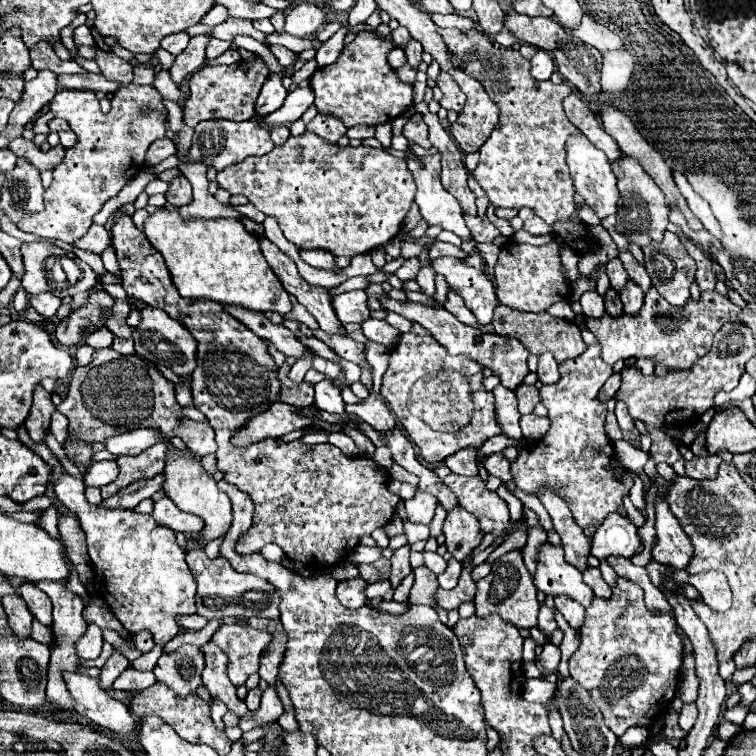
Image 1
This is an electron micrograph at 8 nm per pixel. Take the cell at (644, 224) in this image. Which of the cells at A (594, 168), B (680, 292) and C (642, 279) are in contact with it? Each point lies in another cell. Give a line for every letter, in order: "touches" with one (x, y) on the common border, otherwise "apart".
A: touches (617, 186)
B: touches (655, 242)
C: touches (621, 234)

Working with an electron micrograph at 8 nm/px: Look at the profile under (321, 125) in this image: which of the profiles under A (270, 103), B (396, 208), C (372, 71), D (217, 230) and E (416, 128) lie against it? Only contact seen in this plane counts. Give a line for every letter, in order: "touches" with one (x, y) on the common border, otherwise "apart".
A: apart
B: touches (321, 137)
C: touches (337, 118)
D: apart
E: apart

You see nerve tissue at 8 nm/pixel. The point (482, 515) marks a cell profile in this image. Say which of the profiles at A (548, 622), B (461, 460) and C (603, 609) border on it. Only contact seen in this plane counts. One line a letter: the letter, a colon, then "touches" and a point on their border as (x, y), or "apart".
A: apart
B: touches (464, 475)
C: apart

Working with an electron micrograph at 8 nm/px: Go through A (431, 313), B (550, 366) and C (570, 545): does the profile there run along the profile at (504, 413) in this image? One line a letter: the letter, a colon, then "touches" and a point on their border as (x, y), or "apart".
A: touches (506, 387)
B: apart
C: apart

